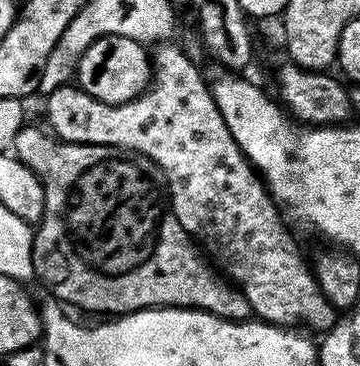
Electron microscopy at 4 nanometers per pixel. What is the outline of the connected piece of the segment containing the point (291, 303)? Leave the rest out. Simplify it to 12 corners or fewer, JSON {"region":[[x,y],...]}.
{"region":[[174,41],[113,107],[45,96],[63,143],[123,147],[261,322],[325,332],[283,212]]}

